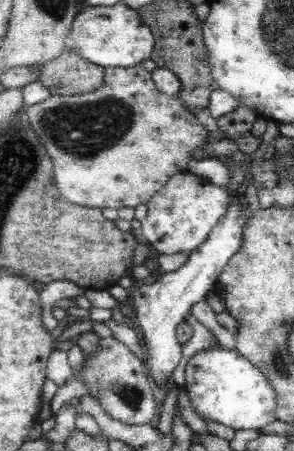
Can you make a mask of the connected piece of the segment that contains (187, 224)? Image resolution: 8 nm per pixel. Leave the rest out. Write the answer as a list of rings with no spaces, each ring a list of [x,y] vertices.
[[[190,172],[186,174],[176,174],[168,180],[168,184],[164,188],[160,188],[146,204],[148,208],[148,214],[142,222],[142,232],[146,236],[146,240],[150,242],[148,246],[162,252],[162,254],[190,254],[194,252],[198,246],[202,246],[206,240],[208,240],[208,234],[212,232],[212,228],[216,226],[216,222],[220,220],[220,216],[226,212],[226,192],[216,188],[214,184],[210,184],[208,180],[204,178],[198,178],[198,176],[192,176]]]

